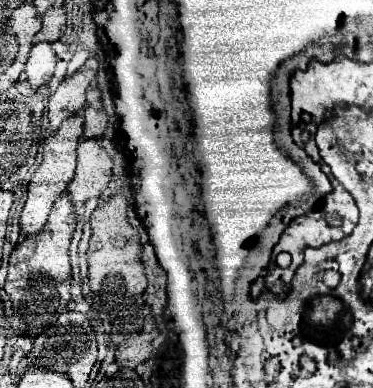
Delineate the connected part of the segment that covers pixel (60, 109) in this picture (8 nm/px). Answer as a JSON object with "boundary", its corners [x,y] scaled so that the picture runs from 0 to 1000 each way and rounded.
{"boundary":[[[241,144],[214,180],[204,180],[193,196],[161,211],[155,232],[134,247],[129,263],[129,304],[134,304],[134,335],[155,335],[161,314],[182,299],[209,294],[225,278],[231,263],[231,227],[252,211],[263,186],[263,149]]]}

